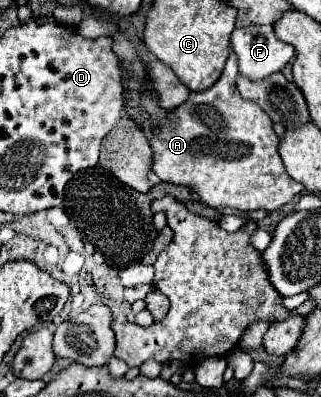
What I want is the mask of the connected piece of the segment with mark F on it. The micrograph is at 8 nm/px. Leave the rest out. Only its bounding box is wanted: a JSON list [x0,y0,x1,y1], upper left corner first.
[232,26,294,80]

